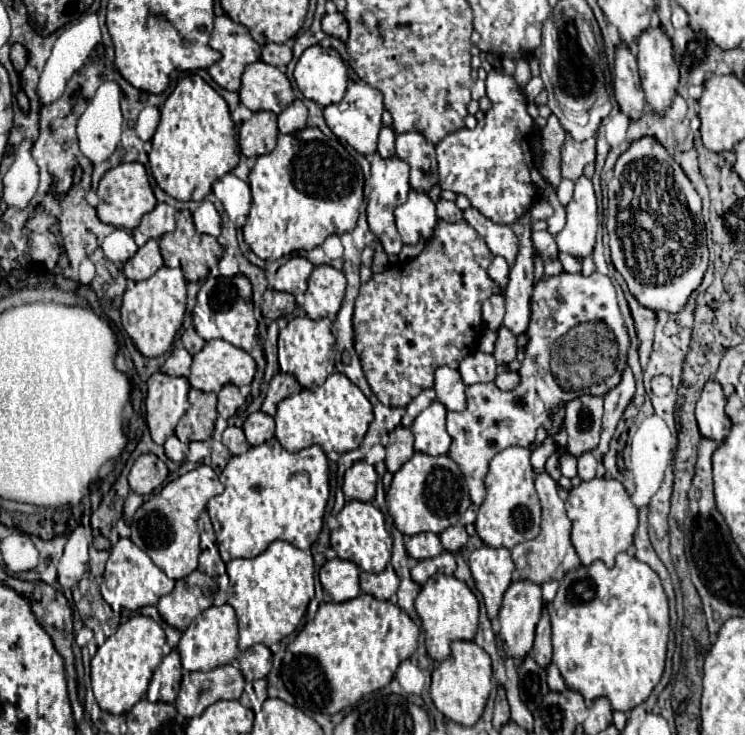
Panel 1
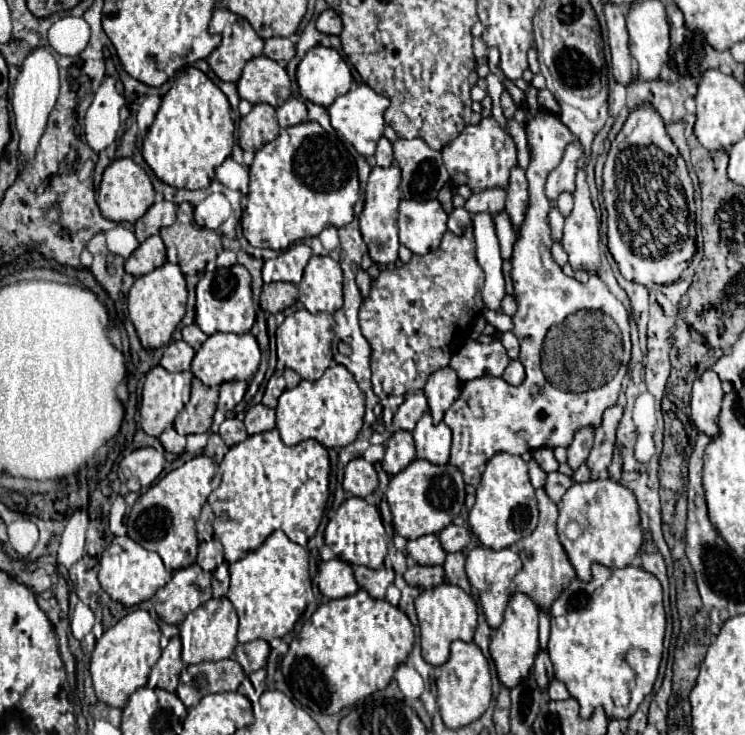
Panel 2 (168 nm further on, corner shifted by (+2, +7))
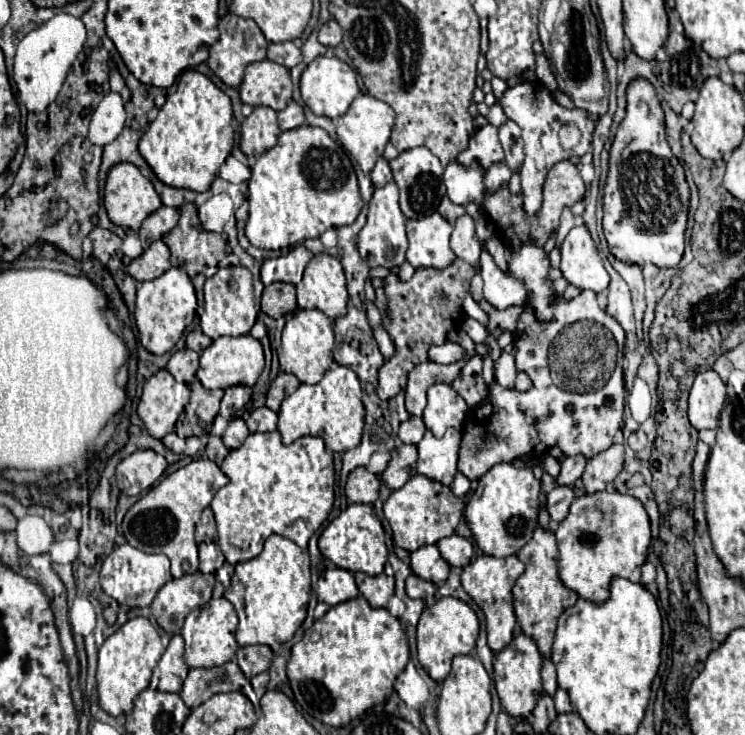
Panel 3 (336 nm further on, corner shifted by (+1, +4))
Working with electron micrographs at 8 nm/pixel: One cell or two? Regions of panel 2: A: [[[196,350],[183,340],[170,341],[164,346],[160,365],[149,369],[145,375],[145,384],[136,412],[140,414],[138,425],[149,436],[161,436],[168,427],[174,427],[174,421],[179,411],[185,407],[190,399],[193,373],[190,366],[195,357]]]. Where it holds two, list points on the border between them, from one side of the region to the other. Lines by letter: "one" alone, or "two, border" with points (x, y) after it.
A: two, border (160, 366), (171, 372), (189, 371)

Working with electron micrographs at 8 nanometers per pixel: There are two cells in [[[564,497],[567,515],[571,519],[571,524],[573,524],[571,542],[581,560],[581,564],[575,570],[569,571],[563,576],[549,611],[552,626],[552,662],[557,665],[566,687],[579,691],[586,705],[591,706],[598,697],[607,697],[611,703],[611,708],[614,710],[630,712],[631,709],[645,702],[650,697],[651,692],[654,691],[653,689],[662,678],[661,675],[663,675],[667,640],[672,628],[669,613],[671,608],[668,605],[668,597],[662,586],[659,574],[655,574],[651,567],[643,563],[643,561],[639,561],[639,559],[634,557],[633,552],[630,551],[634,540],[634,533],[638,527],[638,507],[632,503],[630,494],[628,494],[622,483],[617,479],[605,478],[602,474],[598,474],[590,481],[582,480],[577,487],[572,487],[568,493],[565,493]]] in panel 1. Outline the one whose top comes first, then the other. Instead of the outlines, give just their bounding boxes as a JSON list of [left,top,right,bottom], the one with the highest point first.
[[564,474,638,567],[549,551,672,712]]

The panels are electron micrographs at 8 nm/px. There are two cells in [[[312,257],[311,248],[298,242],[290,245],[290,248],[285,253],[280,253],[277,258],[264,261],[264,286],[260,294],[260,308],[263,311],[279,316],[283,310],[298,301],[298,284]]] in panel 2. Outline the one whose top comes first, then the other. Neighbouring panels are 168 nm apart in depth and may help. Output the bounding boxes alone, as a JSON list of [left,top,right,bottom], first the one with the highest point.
[[262,242,313,285],[260,282,298,316]]

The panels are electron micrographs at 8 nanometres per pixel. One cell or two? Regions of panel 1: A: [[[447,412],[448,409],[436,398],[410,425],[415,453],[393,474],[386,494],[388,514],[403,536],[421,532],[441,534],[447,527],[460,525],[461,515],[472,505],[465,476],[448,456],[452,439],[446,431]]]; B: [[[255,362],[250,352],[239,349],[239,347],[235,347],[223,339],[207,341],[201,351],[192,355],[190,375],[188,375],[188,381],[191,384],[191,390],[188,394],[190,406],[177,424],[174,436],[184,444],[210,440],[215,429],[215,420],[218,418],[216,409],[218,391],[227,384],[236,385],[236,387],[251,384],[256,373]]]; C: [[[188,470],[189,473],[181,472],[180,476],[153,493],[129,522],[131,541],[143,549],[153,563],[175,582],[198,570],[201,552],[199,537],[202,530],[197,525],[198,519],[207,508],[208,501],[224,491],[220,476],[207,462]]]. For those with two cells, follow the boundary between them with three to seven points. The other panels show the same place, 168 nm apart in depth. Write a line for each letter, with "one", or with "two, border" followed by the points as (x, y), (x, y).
A: two, border (415, 451), (421, 450), (424, 453), (433, 455), (447, 454)
B: two, border (191, 388), (194, 387), (217, 394)
C: one

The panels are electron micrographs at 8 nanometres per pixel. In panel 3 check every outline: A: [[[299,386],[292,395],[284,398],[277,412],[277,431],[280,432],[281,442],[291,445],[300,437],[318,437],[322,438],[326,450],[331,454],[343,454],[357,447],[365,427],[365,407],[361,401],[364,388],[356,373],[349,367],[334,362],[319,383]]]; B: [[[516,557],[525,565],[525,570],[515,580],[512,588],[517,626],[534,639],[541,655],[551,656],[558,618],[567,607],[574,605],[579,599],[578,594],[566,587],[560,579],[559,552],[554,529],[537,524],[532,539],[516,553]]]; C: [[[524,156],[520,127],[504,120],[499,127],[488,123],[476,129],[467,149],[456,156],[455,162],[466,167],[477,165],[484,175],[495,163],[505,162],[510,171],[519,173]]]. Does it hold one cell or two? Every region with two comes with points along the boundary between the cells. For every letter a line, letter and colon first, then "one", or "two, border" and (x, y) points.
A: one
B: one
C: two, border (498, 127), (499, 142), (505, 161)

